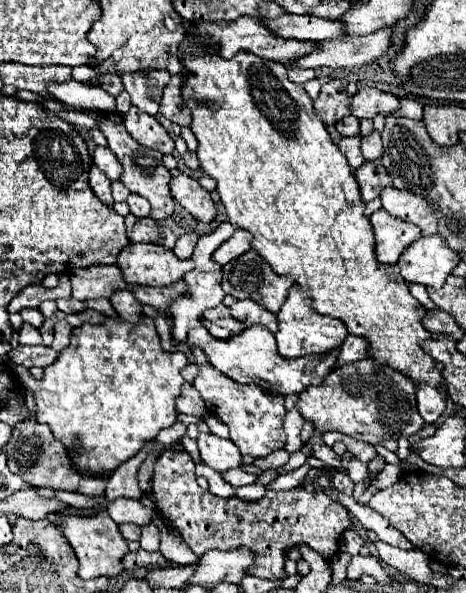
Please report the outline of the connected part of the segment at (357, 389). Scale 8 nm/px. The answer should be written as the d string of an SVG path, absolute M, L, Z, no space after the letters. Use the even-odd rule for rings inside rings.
M361 359L361 361L351 363L347 367L333 369L319 387L309 387L299 395L295 409L301 413L301 417L305 421L311 421L315 431L319 431L319 433L339 431L339 433L345 433L353 439L361 439L365 443L371 443L371 445L379 445L383 439L411 437L425 427L425 421L421 419L421 415L417 411L415 387L413 387L411 379L401 375L399 371L393 371L391 367L379 367L371 359Z

